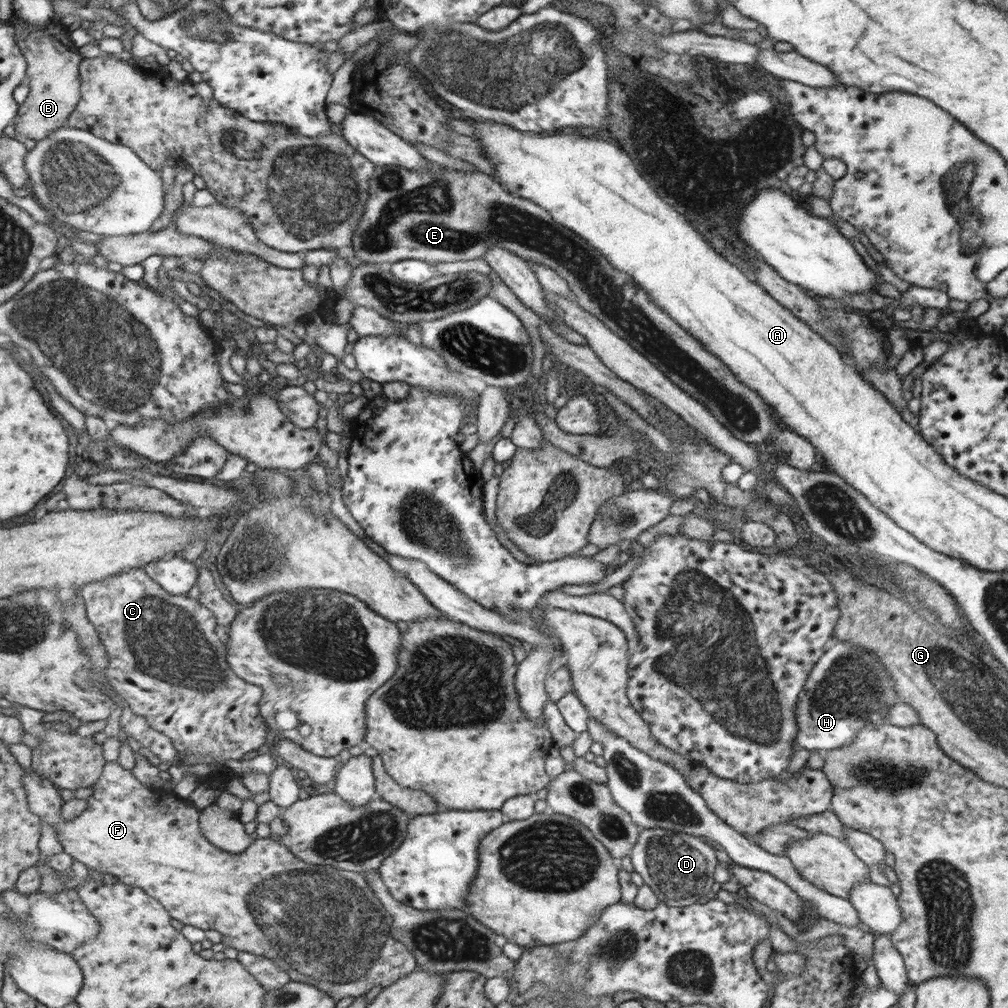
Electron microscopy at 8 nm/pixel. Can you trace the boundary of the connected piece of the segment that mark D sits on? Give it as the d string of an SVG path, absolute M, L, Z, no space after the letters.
M664 828L639 829L637 842L630 849L627 855L631 861L633 870L641 876L645 885L657 897L659 903L672 903L673 906L689 906L697 903L701 896L705 896L711 890L713 884L713 870L717 866L715 854L711 850L711 845L707 846L701 842L699 837L687 836L687 834L670 831Z

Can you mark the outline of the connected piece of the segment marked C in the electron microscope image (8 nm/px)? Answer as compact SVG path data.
M131 569L106 578L101 582L92 582L86 584L80 591L84 597L86 608L88 610L89 620L95 625L101 640L104 642L108 655L111 657L111 664L105 672L110 686L121 696L129 701L129 706L135 714L143 716L149 725L155 731L161 732L173 740L173 745L178 753L191 753L191 761L200 759L201 763L206 763L214 768L225 767L227 760L242 760L245 754L257 751L261 753L270 744L270 731L267 730L268 723L260 710L260 702L264 698L264 690L258 685L247 682L238 675L232 666L228 663L228 646L221 642L221 638L215 632L215 626L218 624L216 614L209 610L199 600L194 600L187 595L174 595L164 589L159 582L152 580L143 569Z

